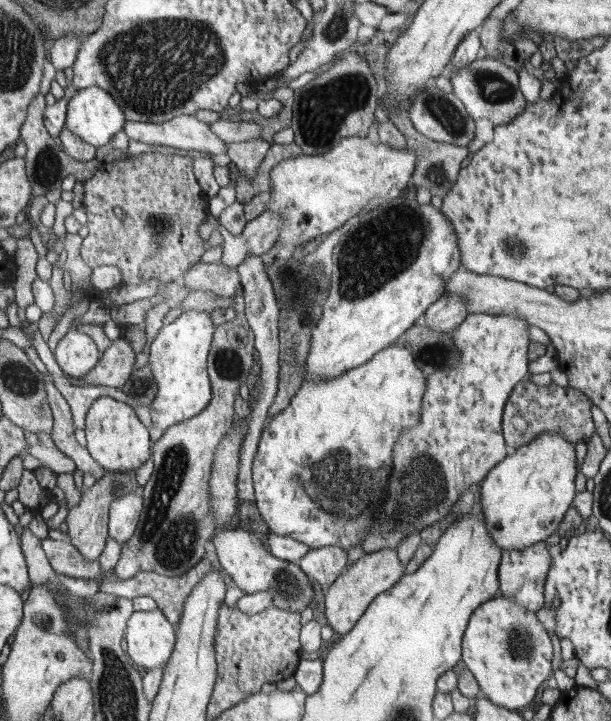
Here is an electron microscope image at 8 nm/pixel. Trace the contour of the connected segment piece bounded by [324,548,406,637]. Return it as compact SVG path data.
M386 548L378 552L364 554L357 562L349 566L333 583L325 586L324 614L328 620L328 626L334 630L335 637L350 632L354 628L369 605L379 594L392 589L404 576L406 568L398 558L397 548Z

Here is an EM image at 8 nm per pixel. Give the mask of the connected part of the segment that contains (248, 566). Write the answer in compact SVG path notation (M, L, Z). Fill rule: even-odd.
M234 524L220 531L213 542L222 568L230 574L234 584L247 594L269 592L272 594L272 606L288 612L302 612L314 600L314 588L310 578L292 562L268 556L264 544L245 529L236 528Z

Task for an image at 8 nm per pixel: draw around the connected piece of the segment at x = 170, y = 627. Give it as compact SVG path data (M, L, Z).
M159 607L148 612L133 612L127 621L126 652L140 668L158 668L165 664L176 645L175 625Z

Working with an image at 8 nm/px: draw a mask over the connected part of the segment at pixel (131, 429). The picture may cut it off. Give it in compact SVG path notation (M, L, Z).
M108 396L95 400L85 418L86 441L90 457L110 473L130 473L150 458L150 436L129 405Z

